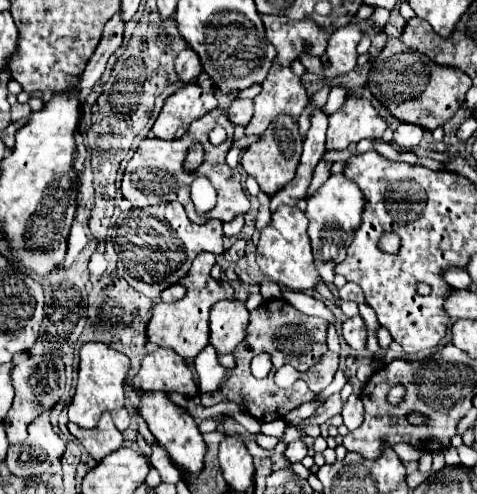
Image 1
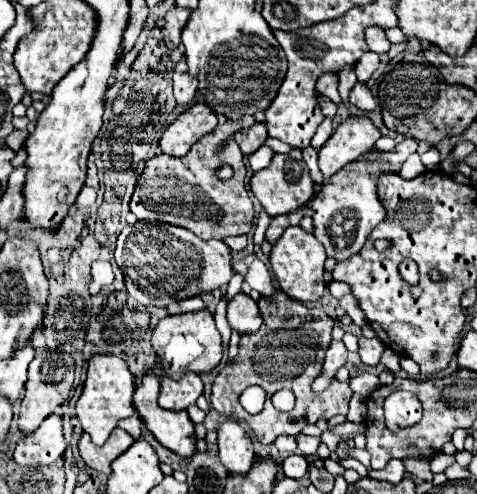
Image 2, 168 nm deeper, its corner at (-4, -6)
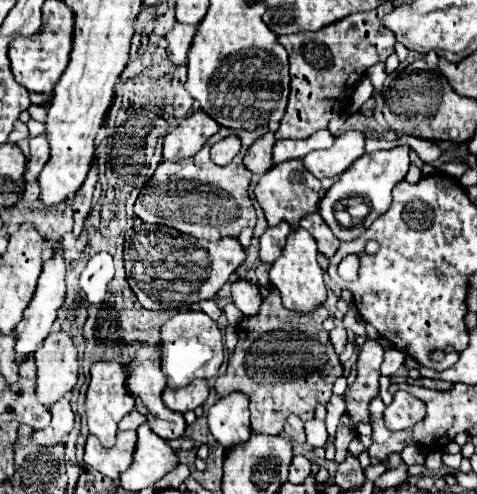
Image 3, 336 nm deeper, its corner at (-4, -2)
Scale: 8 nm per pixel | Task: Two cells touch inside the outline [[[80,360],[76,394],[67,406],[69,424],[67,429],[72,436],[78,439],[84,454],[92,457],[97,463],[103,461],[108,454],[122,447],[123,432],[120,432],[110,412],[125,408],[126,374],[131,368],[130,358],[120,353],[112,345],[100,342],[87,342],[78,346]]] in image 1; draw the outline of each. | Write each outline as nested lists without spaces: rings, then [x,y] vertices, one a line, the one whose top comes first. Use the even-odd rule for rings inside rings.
[[[87,342],[78,346],[80,360],[76,394],[67,406],[69,422],[80,428],[92,429],[98,425],[102,413],[125,408],[126,374],[131,368],[130,358],[120,353],[112,345],[100,342]]]
[[[102,413],[98,425],[92,429],[80,428],[72,422],[67,429],[78,439],[84,454],[100,463],[108,454],[121,448],[124,442],[123,432],[112,421],[110,413]]]

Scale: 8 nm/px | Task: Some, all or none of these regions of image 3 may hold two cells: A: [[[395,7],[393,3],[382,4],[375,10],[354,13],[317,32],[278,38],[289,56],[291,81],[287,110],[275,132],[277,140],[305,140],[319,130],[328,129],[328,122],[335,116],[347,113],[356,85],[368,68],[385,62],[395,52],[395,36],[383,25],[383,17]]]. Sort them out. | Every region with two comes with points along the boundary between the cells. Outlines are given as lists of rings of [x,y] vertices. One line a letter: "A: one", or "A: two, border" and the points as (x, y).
A: one

